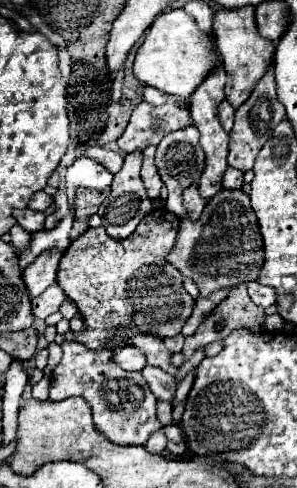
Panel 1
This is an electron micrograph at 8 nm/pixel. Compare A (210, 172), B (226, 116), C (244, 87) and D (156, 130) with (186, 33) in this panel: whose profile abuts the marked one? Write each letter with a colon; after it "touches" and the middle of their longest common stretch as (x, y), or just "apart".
A: touches (204, 77)
B: apart
C: touches (216, 48)
D: touches (174, 95)

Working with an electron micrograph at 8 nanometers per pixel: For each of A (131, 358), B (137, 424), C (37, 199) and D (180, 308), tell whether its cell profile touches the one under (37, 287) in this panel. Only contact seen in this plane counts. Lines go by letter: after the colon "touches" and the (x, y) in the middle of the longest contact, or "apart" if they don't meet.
A: apart
B: apart
C: apart
D: touches (57, 268)

